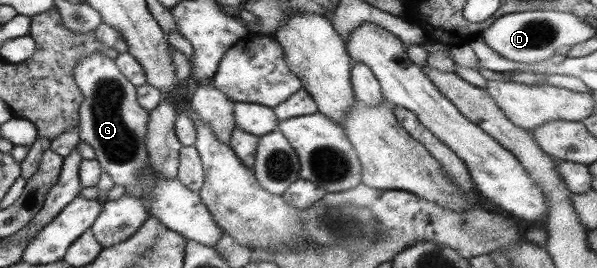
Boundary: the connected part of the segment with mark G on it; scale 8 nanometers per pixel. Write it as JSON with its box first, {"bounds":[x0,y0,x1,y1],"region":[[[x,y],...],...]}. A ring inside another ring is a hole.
{"bounds":[72,51,150,197],"region":[[[93,51],[77,61],[72,69],[72,80],[82,95],[78,109],[79,142],[87,144],[99,162],[102,172],[109,174],[113,184],[119,184],[127,195],[141,197],[139,167],[150,165],[144,137],[148,112],[137,105],[136,90],[119,72],[113,54]]]}

